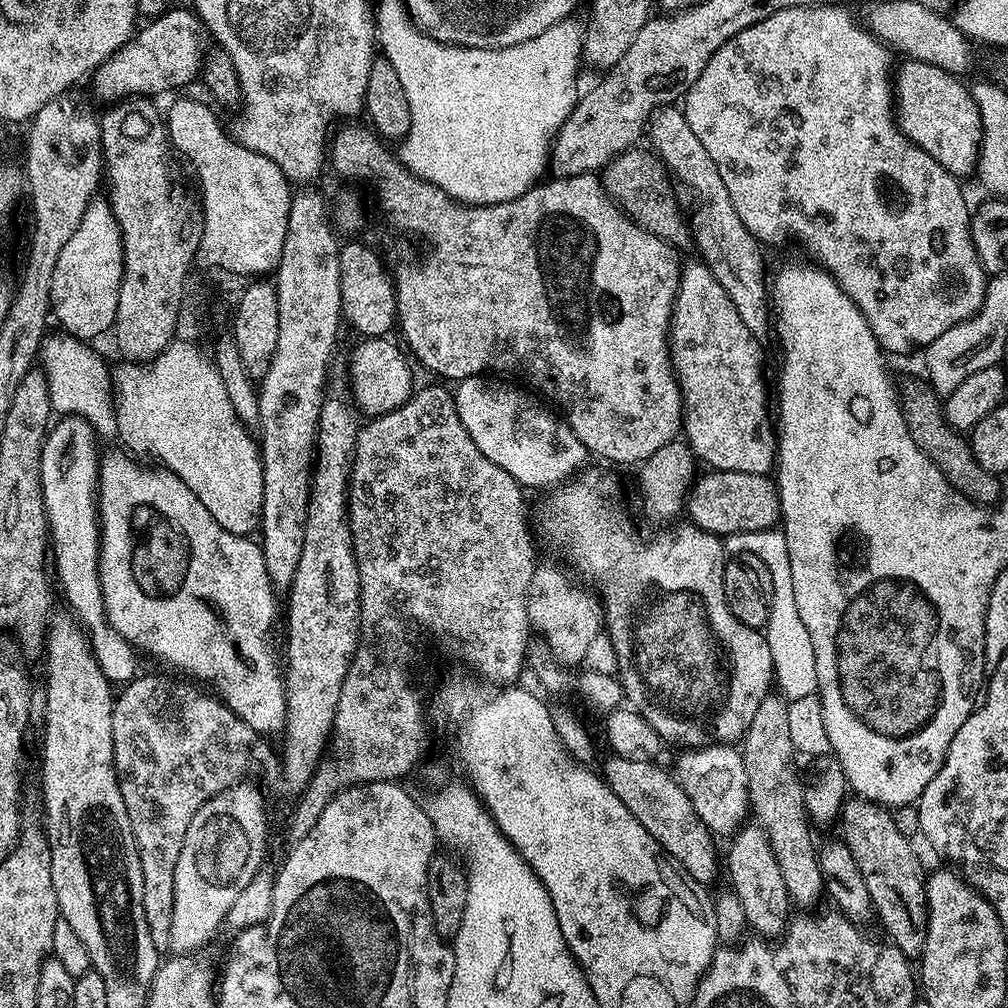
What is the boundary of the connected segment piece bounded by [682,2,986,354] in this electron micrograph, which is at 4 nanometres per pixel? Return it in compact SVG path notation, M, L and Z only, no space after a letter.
M830 2L826 6L794 6L786 10L778 10L778 14L770 14L770 18L766 18L762 22L758 22L738 34L734 34L734 38L726 41L713 54L710 62L706 62L706 70L702 70L702 74L698 74L698 82L694 82L694 86L690 86L688 91L684 93L682 97L682 111L686 122L690 122L690 130L694 130L694 138L698 138L698 142L702 142L702 146L706 149L706 154L710 154L710 158L714 158L714 166L718 166L718 174L722 174L722 183L726 185L726 190L730 194L730 202L734 202L734 210L738 210L738 218L742 218L742 226L746 226L746 230L751 236L756 237L761 245L764 246L780 244L783 240L788 240L793 236L813 256L811 259L819 267L823 268L824 271L830 273L834 278L834 282L838 282L838 286L842 286L842 290L852 299L854 306L858 306L858 310L862 310L862 314L866 318L874 338L879 342L880 347L884 349L885 353L912 352L915 348L923 350L927 348L930 342L940 340L942 334L952 332L959 324L964 320L969 320L979 310L980 304L984 300L986 273L984 267L980 265L980 259L974 250L972 235L970 234L970 204L968 208L967 202L964 201L964 192L960 189L961 181L957 177L950 175L938 162L934 162L934 158L930 154L926 154L926 150L919 148L913 140L906 139L900 127L896 125L896 117L894 115L893 53L888 45L882 43L877 36L872 35L857 17L856 20L846 9L839 8L836 2Z

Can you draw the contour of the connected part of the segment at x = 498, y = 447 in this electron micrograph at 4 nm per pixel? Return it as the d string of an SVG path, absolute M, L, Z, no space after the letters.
M487 375L467 376L455 385L454 395L456 398L456 409L462 426L466 426L466 434L506 474L510 474L525 489L548 488L560 486L569 478L575 477L589 463L590 453L582 446L582 442L572 433L572 427L567 424L555 411L547 412L536 400L531 400L520 388L511 388L503 384L503 379L487 380Z

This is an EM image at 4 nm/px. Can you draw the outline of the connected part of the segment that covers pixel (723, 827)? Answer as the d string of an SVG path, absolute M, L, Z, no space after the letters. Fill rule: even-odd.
M711 743L692 746L681 752L684 753L676 760L674 775L686 798L690 798L690 806L694 806L698 818L702 818L713 837L735 836L747 821L744 819L750 816L746 766L741 749L732 744Z

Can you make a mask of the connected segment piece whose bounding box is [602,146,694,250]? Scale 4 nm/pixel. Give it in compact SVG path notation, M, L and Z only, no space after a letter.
M633 146L627 152L618 154L602 169L604 193L623 210L642 230L662 238L677 250L691 249L694 241L689 221L680 213L676 192L672 189L673 177L659 156L643 147Z

